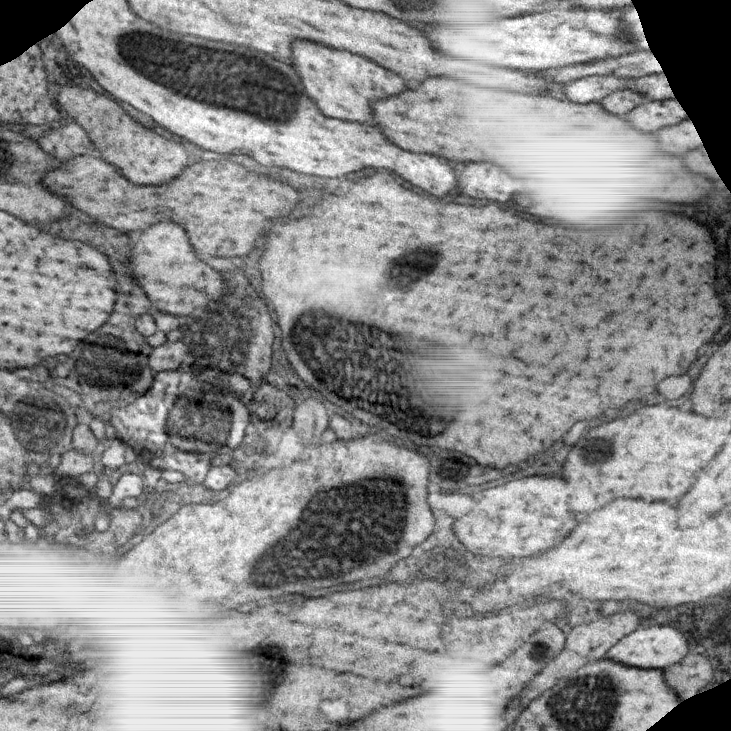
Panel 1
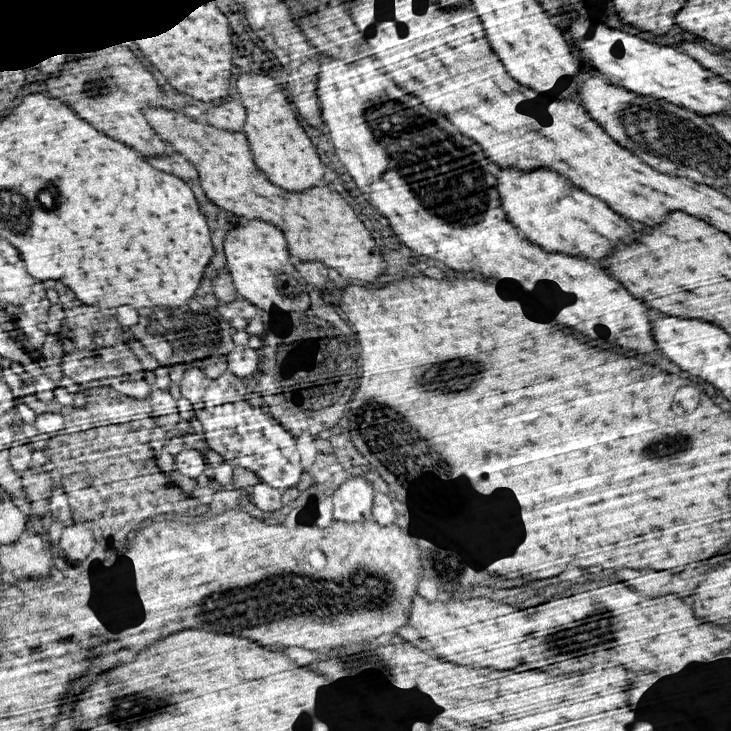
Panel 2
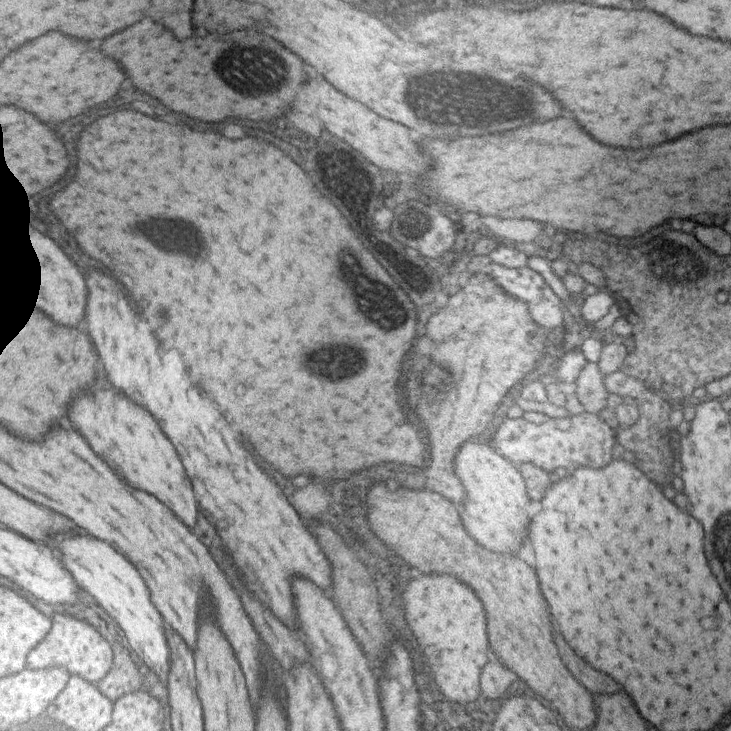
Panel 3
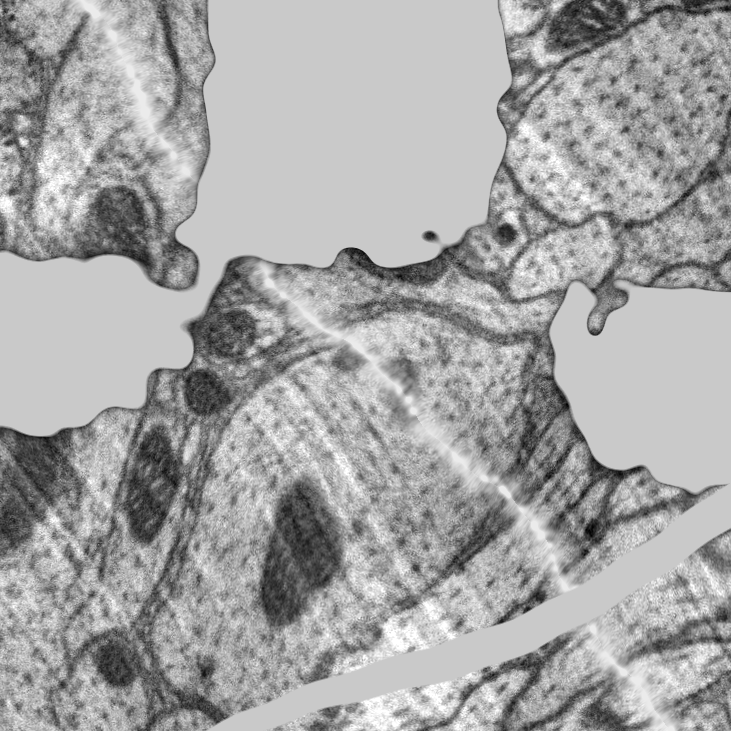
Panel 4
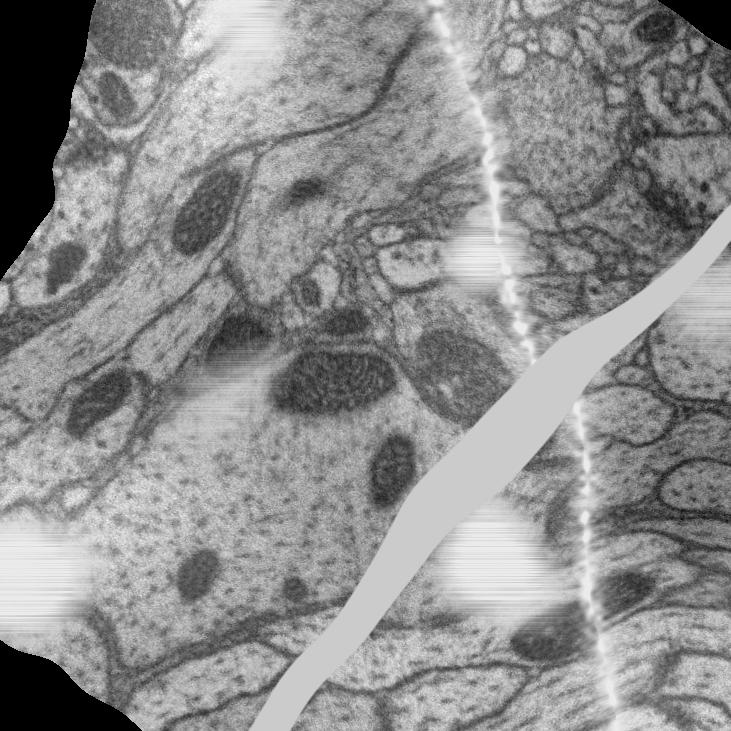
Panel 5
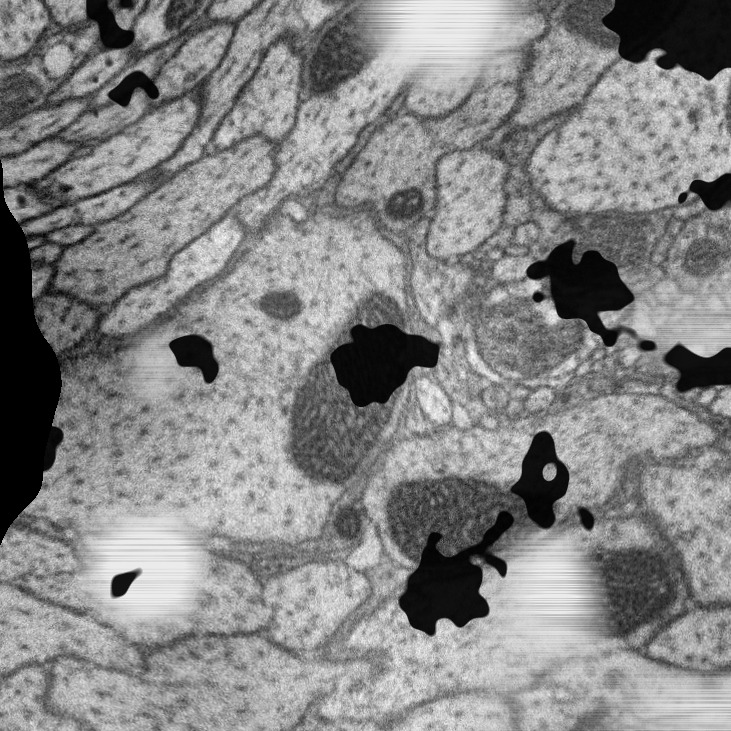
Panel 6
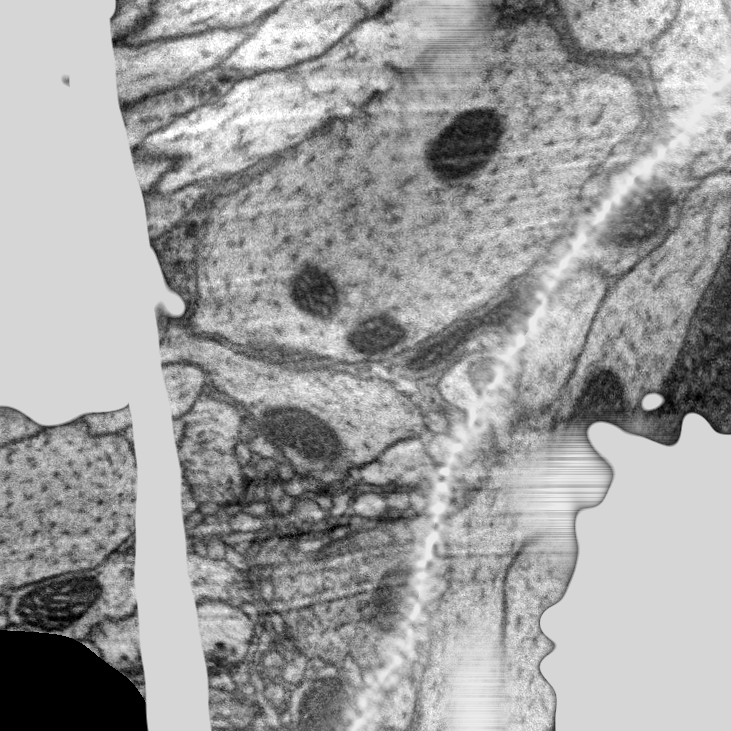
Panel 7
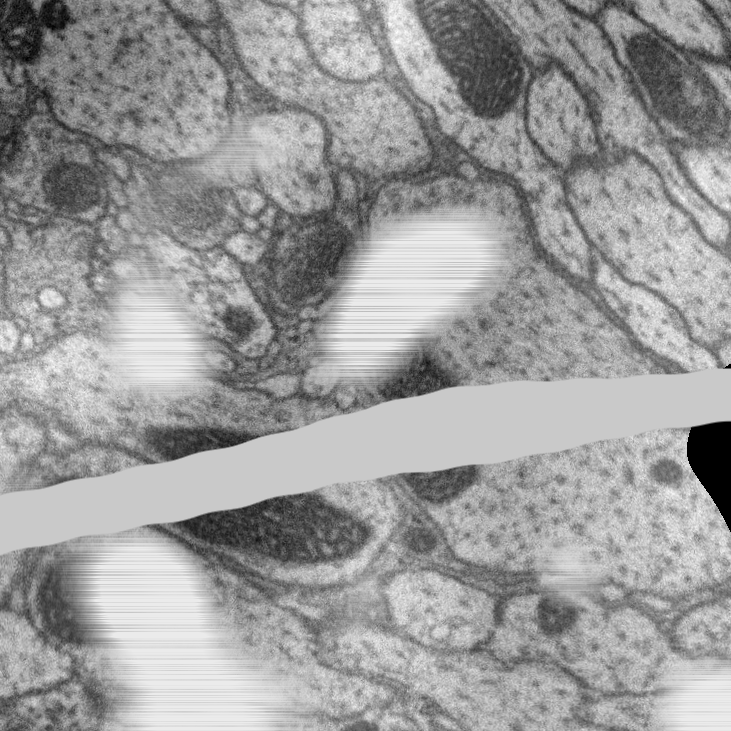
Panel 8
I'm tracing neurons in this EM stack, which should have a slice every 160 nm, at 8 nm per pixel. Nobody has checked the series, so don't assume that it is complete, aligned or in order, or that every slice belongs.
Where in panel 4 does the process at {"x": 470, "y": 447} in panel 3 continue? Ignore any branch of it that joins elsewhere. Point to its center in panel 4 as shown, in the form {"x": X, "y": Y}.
{"x": 576, "y": 260}

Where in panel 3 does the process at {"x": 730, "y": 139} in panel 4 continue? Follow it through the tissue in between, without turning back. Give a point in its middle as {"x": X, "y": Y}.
{"x": 595, "y": 682}

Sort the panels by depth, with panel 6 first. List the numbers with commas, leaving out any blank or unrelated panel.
6, 1, 8, 2, 5, 3, 7, 4

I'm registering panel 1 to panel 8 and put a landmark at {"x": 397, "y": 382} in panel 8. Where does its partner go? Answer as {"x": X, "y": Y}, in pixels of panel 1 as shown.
{"x": 386, "y": 408}

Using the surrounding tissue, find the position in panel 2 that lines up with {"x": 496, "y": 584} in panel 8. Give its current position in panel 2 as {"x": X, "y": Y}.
{"x": 541, "y": 594}

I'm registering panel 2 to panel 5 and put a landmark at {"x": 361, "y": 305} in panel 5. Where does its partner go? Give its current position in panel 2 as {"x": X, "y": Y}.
{"x": 336, "y": 470}

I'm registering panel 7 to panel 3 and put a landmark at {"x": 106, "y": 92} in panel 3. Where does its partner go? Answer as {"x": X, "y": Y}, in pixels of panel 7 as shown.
{"x": 670, "y": 95}

